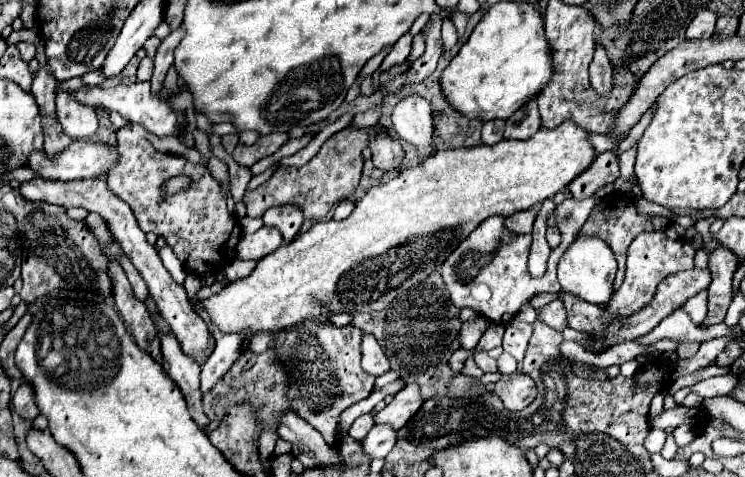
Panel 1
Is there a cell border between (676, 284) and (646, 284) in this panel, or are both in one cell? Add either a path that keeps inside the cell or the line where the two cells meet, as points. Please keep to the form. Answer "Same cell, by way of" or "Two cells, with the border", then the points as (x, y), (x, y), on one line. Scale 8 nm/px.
Two cells, with the border (621, 315), (629, 316), (631, 313), (642, 309), (646, 304), (649, 304), (654, 299), (657, 287), (664, 278), (681, 271), (692, 270), (695, 267)

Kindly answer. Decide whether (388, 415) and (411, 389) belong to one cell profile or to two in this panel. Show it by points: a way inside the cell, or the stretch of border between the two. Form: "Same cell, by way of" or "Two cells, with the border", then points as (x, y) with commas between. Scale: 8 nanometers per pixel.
Same cell, by way of (401, 402)

